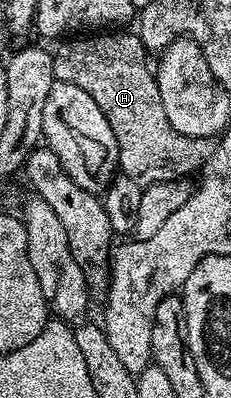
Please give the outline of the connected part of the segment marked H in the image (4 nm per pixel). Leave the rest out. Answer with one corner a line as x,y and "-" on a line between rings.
122,31
93,32
91,36
83,34
75,38
60,41
53,55
53,75
56,81
71,82
82,88
99,105
111,130
115,134
120,173
130,177
142,188
152,183
165,182
168,179
188,177
204,166
209,155
208,139
184,136
171,126
167,112
163,109
159,88
154,71
141,59
143,47
140,35
135,32
121,34

